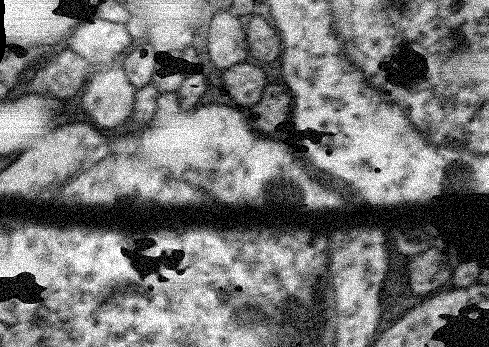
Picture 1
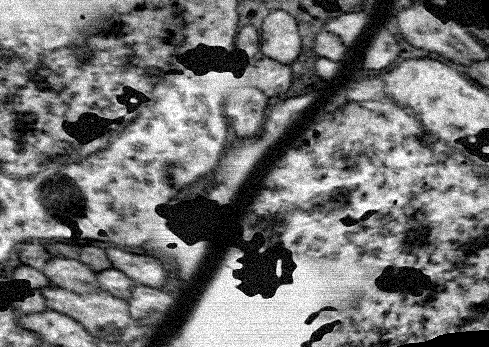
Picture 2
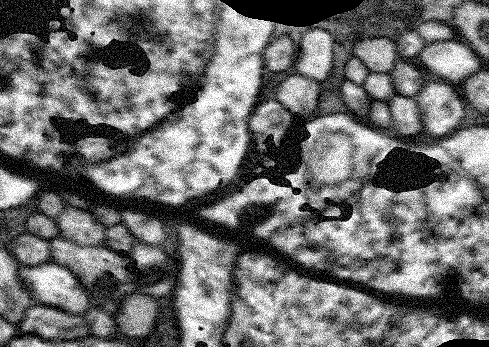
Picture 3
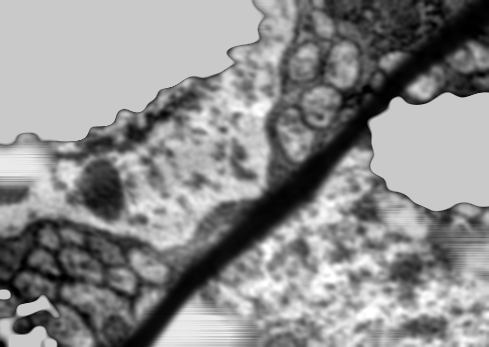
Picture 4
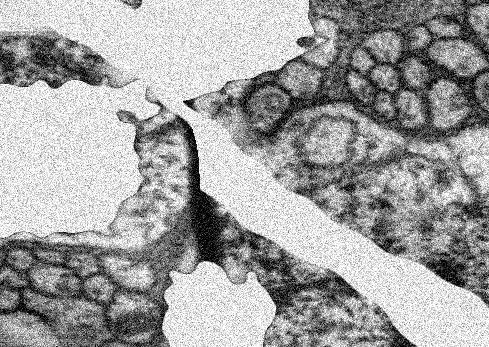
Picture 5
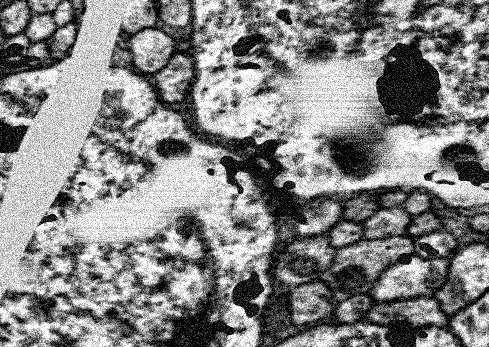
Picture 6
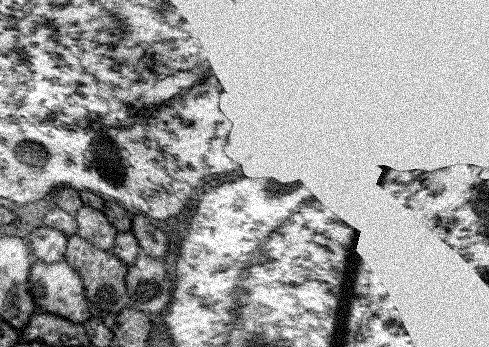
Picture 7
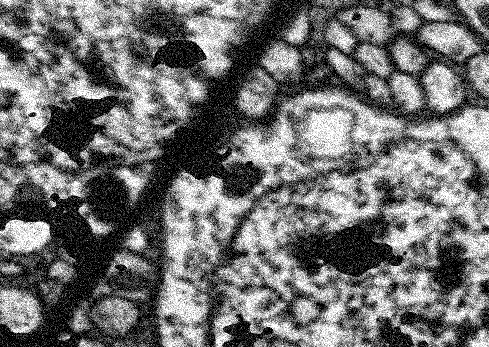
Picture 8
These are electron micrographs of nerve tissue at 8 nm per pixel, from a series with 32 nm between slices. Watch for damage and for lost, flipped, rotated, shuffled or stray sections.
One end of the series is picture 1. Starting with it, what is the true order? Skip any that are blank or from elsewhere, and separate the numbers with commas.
1, 4, 6, 7, 3, 5, 8, 2

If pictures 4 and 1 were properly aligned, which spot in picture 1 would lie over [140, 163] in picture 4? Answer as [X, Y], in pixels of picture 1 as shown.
[419, 159]

